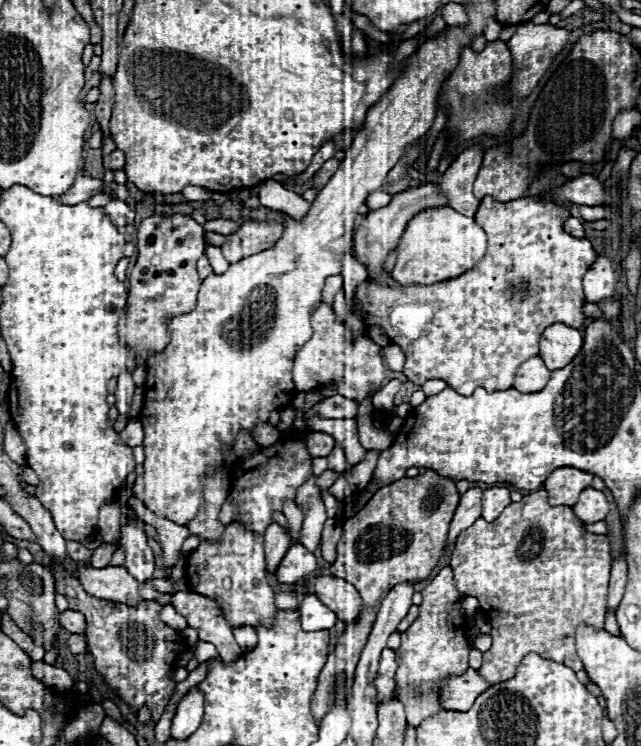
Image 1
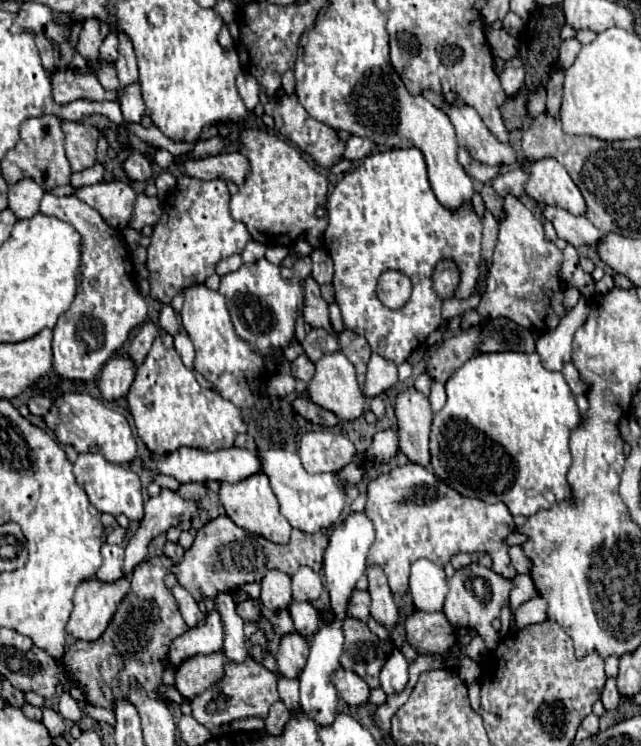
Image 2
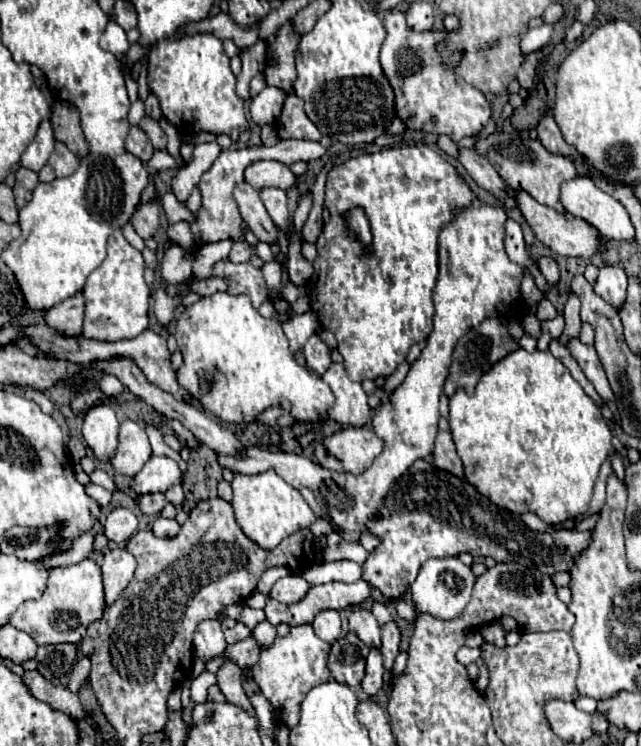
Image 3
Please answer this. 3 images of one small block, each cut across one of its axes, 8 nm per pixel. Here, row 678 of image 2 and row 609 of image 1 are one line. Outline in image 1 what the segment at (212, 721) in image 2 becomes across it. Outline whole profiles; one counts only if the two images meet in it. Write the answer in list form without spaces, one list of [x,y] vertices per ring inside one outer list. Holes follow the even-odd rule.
[[[238,522],[226,526],[226,534],[220,542],[200,542],[200,546],[188,554],[184,578],[190,586],[190,592],[202,594],[222,608],[230,628],[236,626],[272,628],[278,610],[274,606],[274,592],[266,578],[264,538],[254,532],[248,532]]]

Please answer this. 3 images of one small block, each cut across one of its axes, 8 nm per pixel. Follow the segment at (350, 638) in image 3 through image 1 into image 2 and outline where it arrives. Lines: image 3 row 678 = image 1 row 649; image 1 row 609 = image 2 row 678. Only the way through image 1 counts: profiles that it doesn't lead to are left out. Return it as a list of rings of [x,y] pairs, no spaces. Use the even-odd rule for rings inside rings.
[[[346,616],[342,622],[344,650],[340,656],[342,668],[352,668],[370,688],[380,688],[378,674],[386,664],[388,656],[394,652],[392,642],[382,642],[372,634],[366,622]]]

